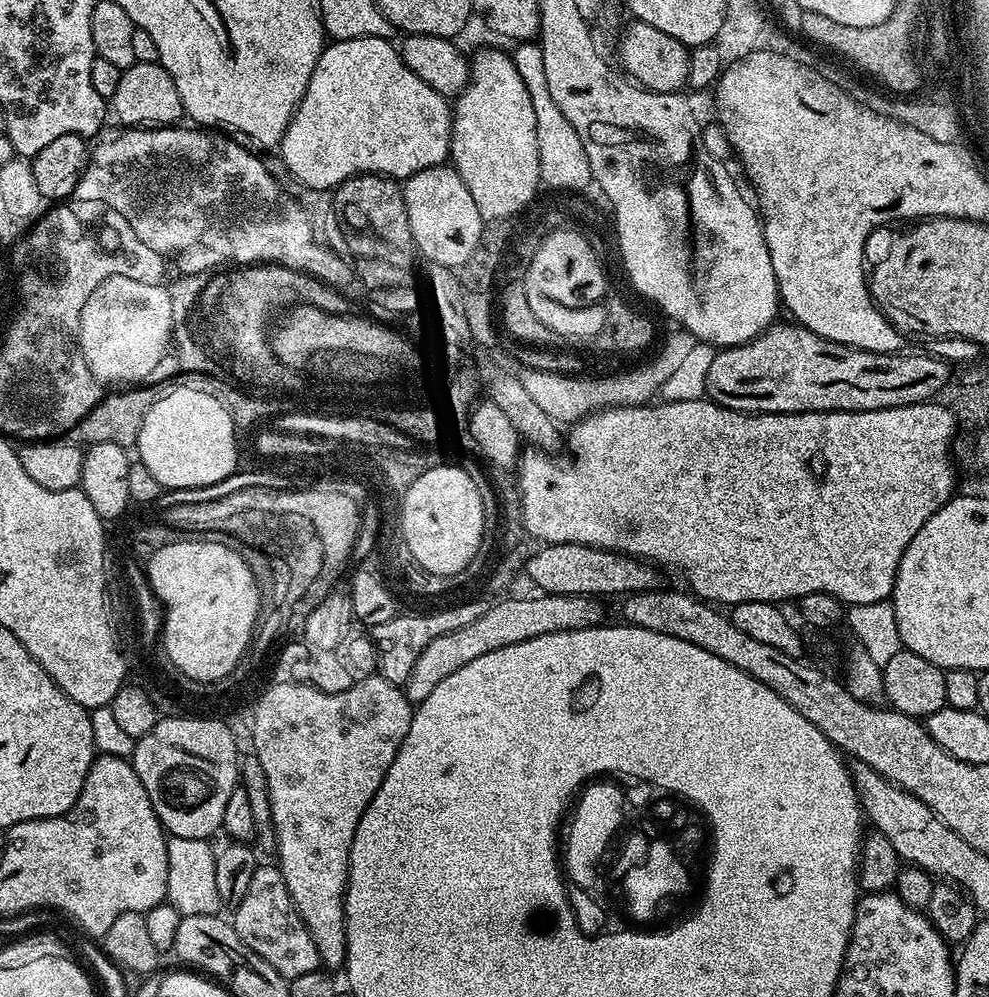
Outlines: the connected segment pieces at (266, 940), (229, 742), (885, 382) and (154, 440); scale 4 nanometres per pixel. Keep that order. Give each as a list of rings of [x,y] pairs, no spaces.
[[[257,863],[254,875],[250,877],[250,886],[246,889],[246,898],[242,898],[234,916],[236,933],[242,942],[246,942],[258,958],[266,958],[266,962],[270,962],[270,966],[274,966],[274,970],[278,970],[285,980],[298,978],[298,974],[310,974],[321,967],[318,946],[314,944],[306,922],[302,922],[275,863]]]
[[[174,715],[157,719],[154,730],[135,741],[130,763],[138,774],[146,794],[154,806],[156,816],[169,837],[194,838],[208,840],[217,831],[221,831],[226,802],[238,786],[238,755],[233,729],[228,725],[201,723],[198,715]]]
[[[773,322],[760,335],[715,353],[705,376],[707,399],[736,412],[865,412],[928,402],[953,379],[949,361],[907,351],[867,352],[822,338],[795,322]]]
[[[184,386],[184,388],[176,388],[173,392],[164,392],[158,398],[158,402],[154,402],[154,406],[150,406],[150,410],[144,416],[142,422],[142,430],[136,434],[135,447],[140,448],[140,456],[138,456],[139,463],[146,466],[146,470],[150,470],[150,474],[154,474],[154,478],[158,478],[161,489],[168,490],[168,488],[176,488],[176,490],[192,489],[208,487],[211,484],[222,482],[226,477],[237,471],[236,465],[236,431],[237,425],[234,423],[232,416],[226,410],[226,406],[217,399],[210,397],[208,394],[202,394],[199,390],[194,390],[191,386]]]

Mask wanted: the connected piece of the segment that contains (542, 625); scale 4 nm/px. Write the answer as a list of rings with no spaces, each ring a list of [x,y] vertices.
[[[529,594],[526,598],[497,599],[493,603],[489,603],[484,612],[474,618],[474,622],[466,622],[466,626],[458,626],[458,630],[450,630],[434,638],[434,642],[422,650],[414,662],[407,684],[403,685],[404,695],[413,706],[421,704],[426,694],[430,694],[438,682],[450,678],[454,670],[462,670],[462,666],[474,662],[474,658],[482,658],[482,654],[490,654],[490,650],[502,650],[502,646],[514,646],[542,634],[599,628],[605,623],[604,608],[600,605],[603,603],[591,596]]]

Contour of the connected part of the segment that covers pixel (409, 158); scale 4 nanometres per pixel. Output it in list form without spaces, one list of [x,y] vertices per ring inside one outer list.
[[[354,38],[353,40],[338,40],[329,43],[318,58],[314,66],[314,74],[310,74],[310,82],[306,86],[306,94],[300,100],[296,113],[288,123],[288,128],[278,145],[278,156],[284,160],[293,177],[308,187],[335,190],[340,187],[343,180],[351,176],[374,172],[381,176],[391,176],[397,182],[403,182],[423,168],[434,168],[443,165],[449,159],[452,146],[452,114],[449,101],[438,90],[434,90],[418,74],[414,74],[406,62],[400,57],[400,49],[391,39],[382,38]]]

